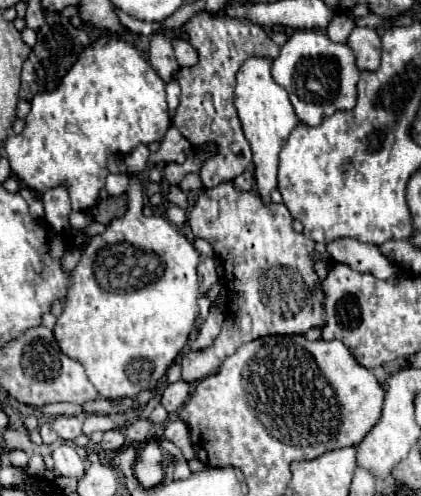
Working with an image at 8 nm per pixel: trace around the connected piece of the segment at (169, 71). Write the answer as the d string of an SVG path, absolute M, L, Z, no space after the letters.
M155 33L151 37L151 43L149 43L149 61L151 61L153 69L157 71L157 75L163 81L169 81L171 75L179 69L177 59L173 55L173 45L171 45L171 41L163 33Z

